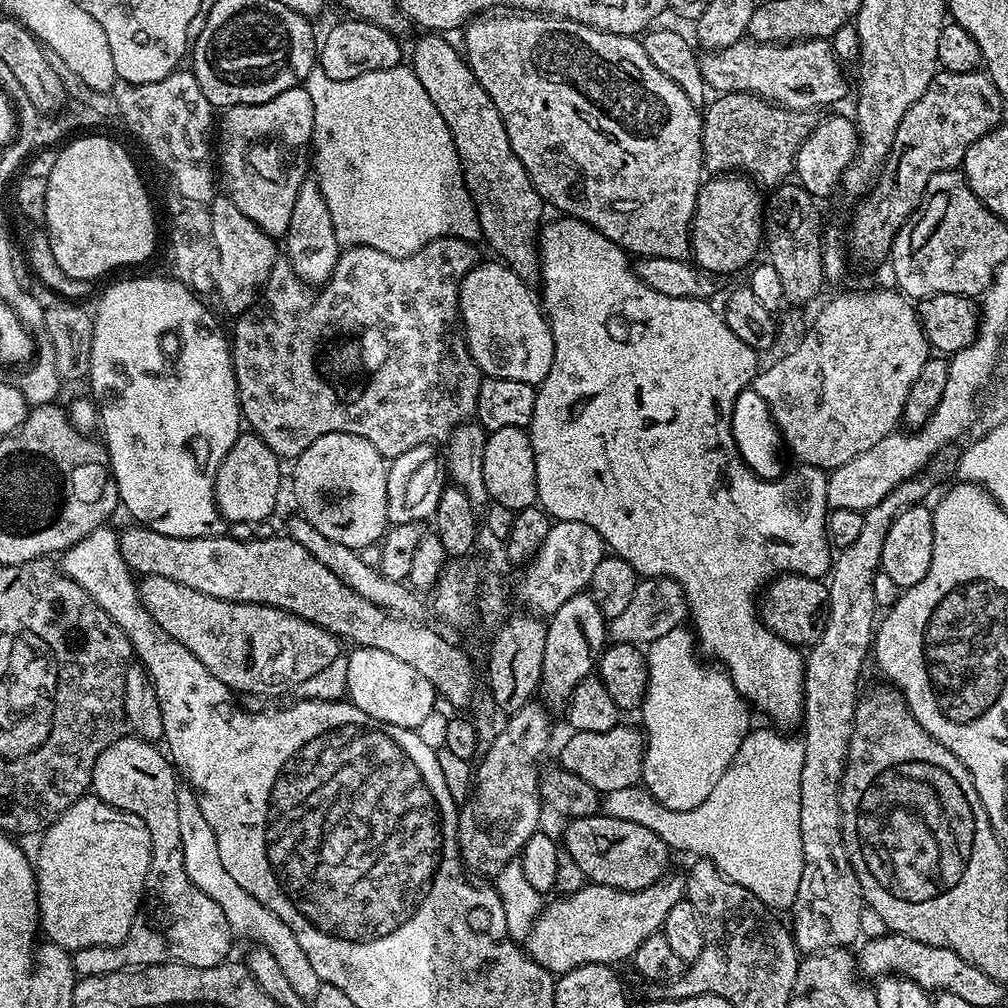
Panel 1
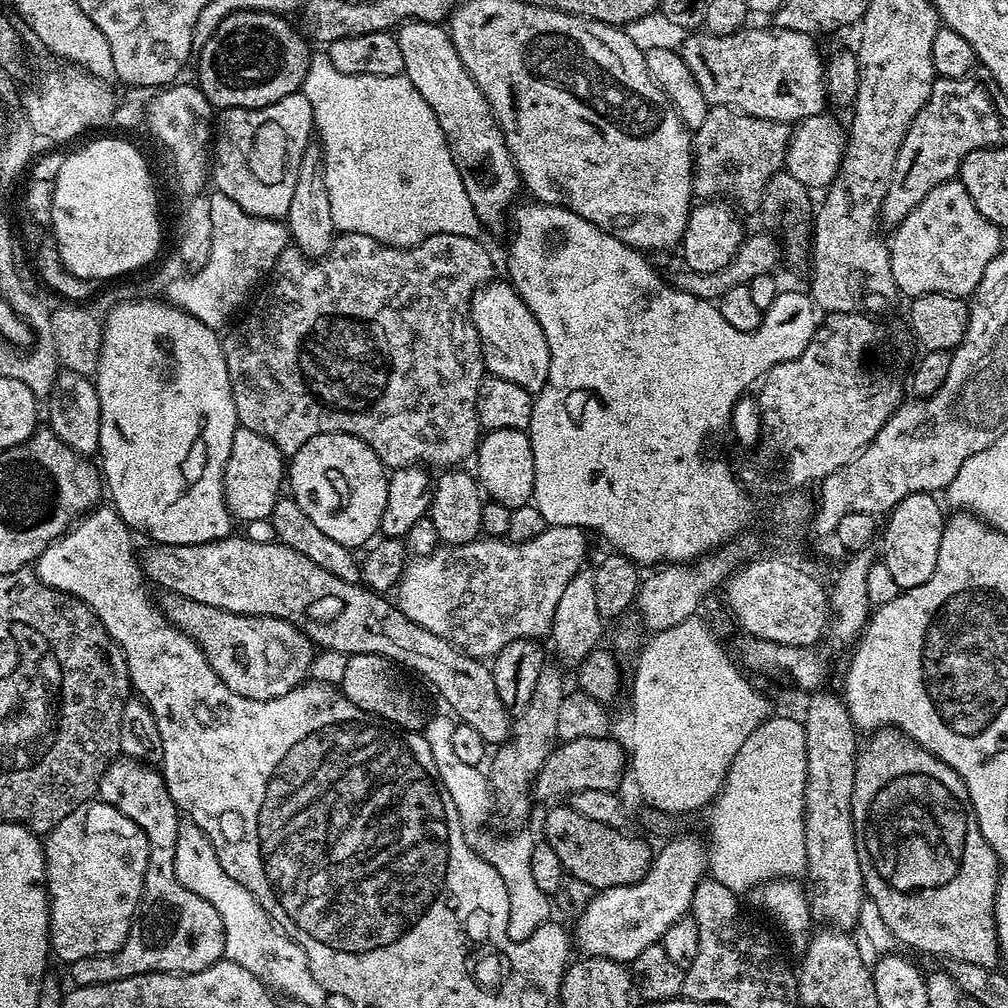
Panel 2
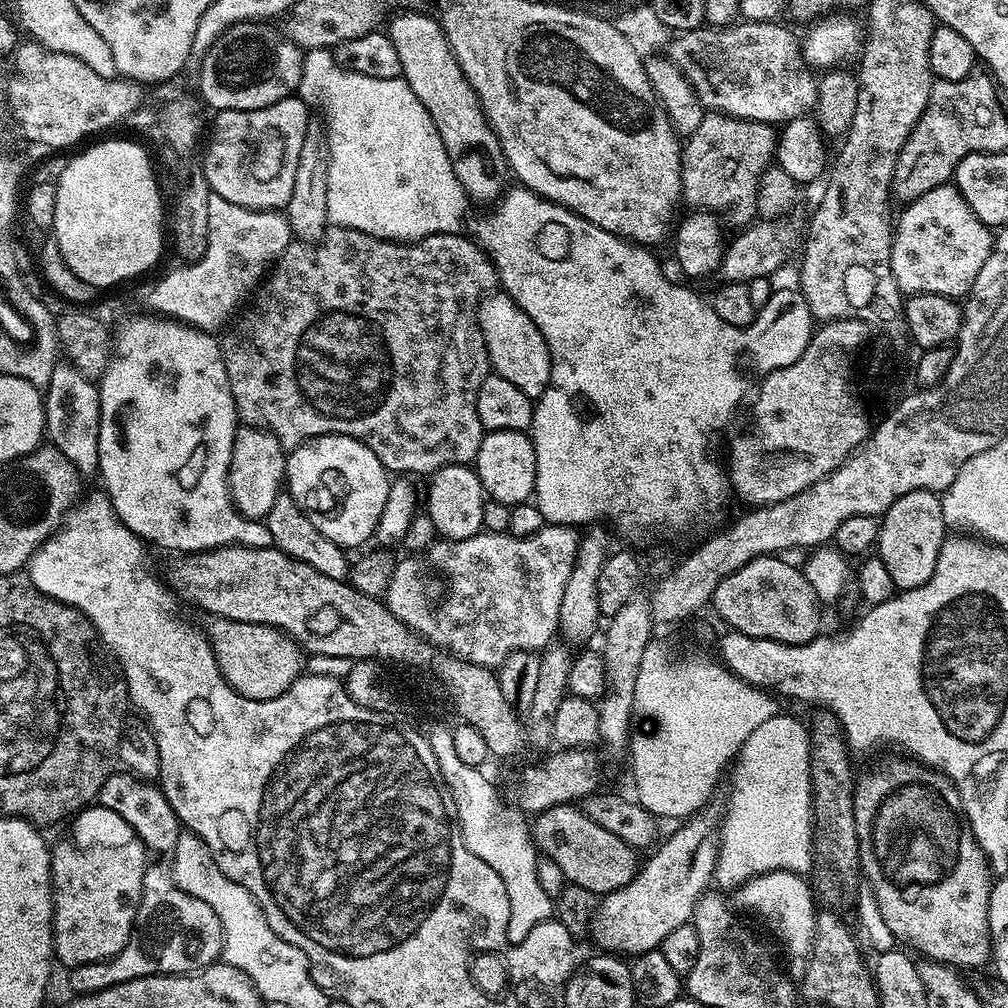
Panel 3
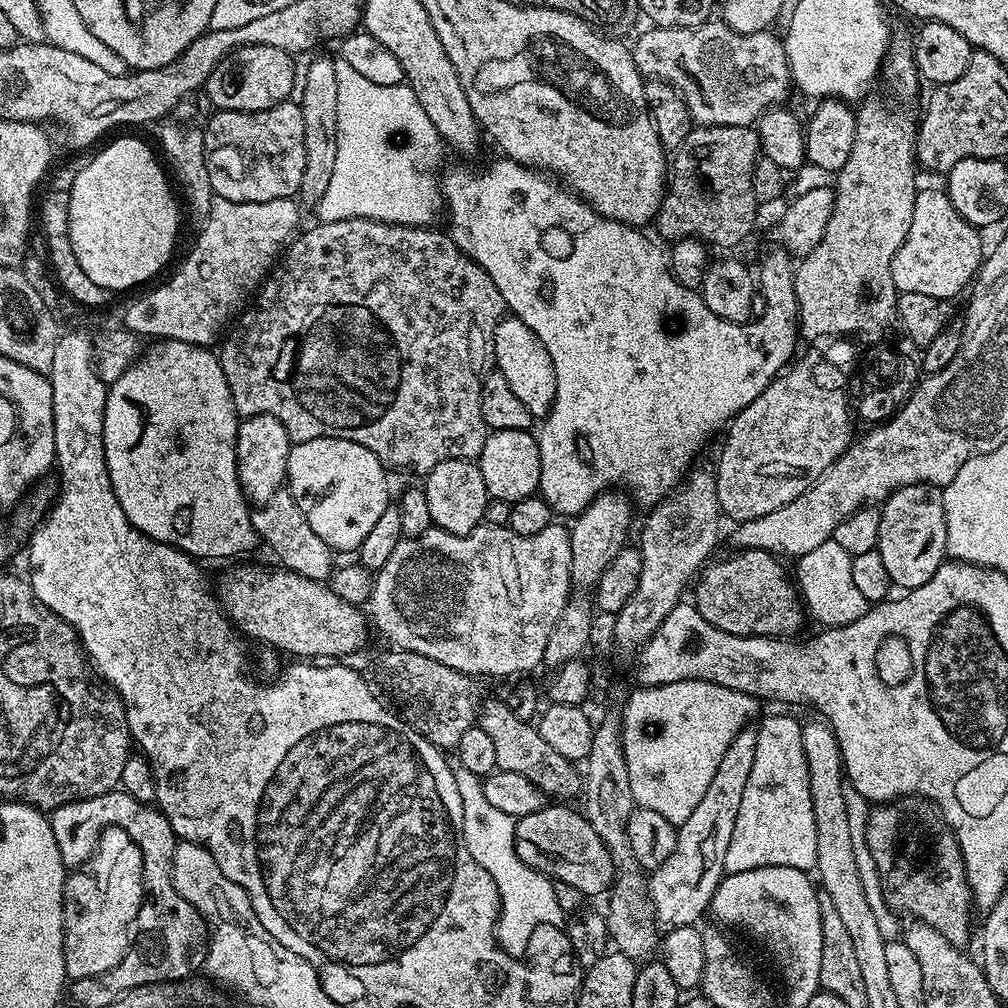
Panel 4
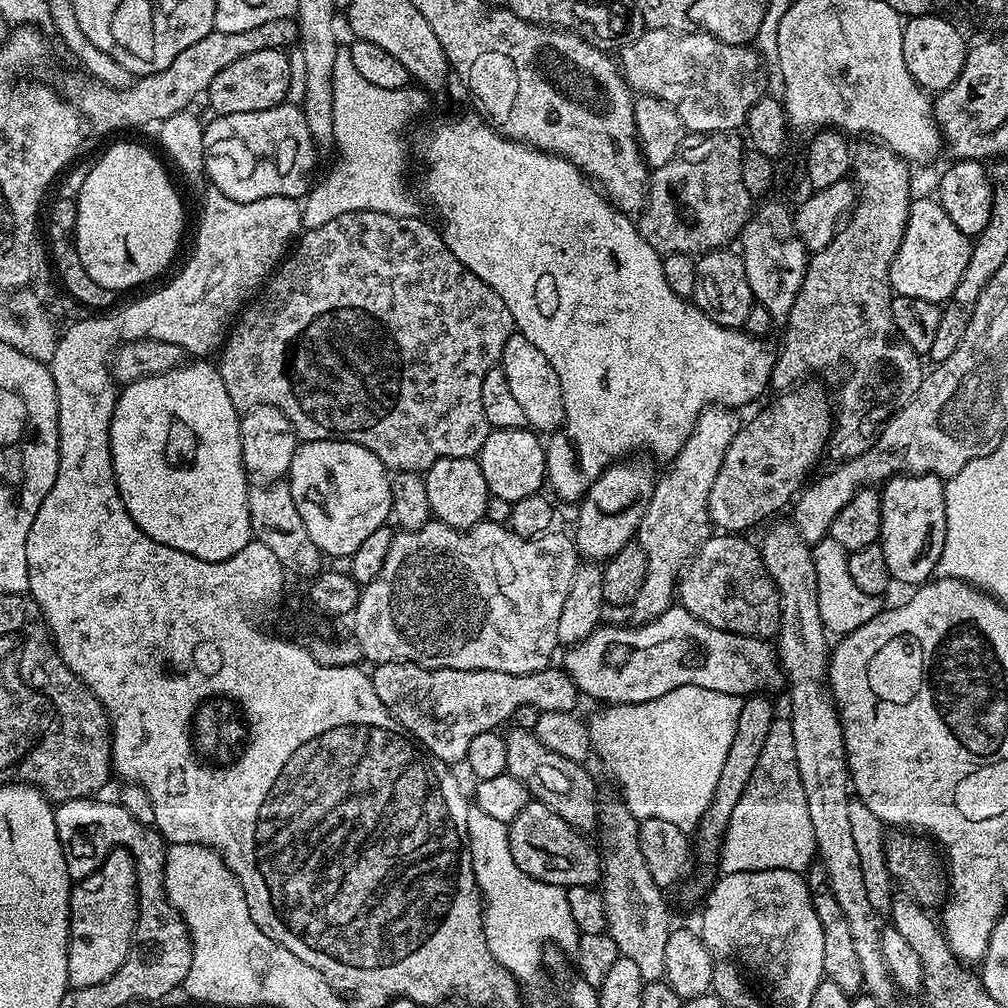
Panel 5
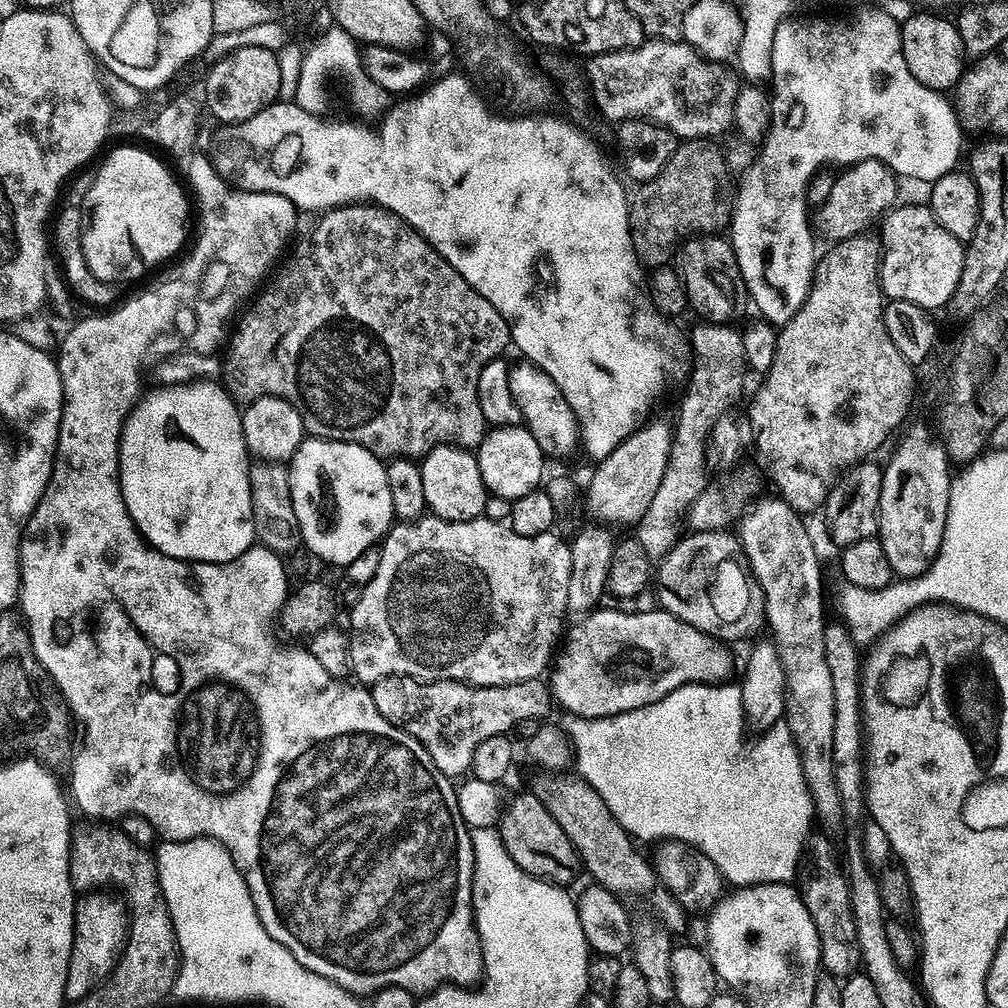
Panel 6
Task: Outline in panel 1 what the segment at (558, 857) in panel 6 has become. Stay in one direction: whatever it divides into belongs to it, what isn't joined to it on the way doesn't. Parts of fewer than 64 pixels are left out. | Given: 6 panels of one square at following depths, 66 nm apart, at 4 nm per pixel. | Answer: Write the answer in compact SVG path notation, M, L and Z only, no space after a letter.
M597 814L568 820L565 825L563 851L578 864L588 882L623 892L641 892L669 875L670 850L666 842L662 842L654 830L638 826L638 822L626 822L622 818Z

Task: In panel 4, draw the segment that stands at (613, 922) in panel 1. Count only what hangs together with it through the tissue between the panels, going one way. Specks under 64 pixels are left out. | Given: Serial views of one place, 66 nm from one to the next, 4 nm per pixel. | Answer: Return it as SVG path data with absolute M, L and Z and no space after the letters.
M755 727L743 728L726 746L702 802L694 806L694 814L679 825L676 834L676 849L662 866L651 869L647 877L648 897L652 899L655 923L665 929L677 928L683 924L696 924L703 912L709 911L714 890L724 879L726 850L730 850L730 838L734 834L734 822L738 822L738 809L742 807L742 793L746 790L746 778L754 767L754 750L758 746Z

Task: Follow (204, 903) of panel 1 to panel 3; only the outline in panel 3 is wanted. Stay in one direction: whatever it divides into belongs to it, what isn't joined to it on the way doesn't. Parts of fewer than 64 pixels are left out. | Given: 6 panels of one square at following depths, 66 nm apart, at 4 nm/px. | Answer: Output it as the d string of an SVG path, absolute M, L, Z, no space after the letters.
M131 774L123 775L108 777L98 797L99 807L114 810L126 818L155 860L144 869L144 893L136 911L136 920L132 923L132 933L123 950L99 964L67 969L71 991L82 996L118 986L118 982L130 982L130 978L198 972L208 964L217 963L224 951L224 931L218 914L214 914L202 898L186 894L186 890L179 888L172 877L171 857L182 831L180 819L155 783L143 782Z

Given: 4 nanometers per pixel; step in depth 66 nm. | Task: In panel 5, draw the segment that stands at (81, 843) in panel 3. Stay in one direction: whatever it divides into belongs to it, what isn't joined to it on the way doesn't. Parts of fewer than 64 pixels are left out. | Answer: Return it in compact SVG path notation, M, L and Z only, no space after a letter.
M113 849L97 872L73 883L67 914L68 982L71 987L98 986L120 969L136 933L139 909L136 862L127 849Z

